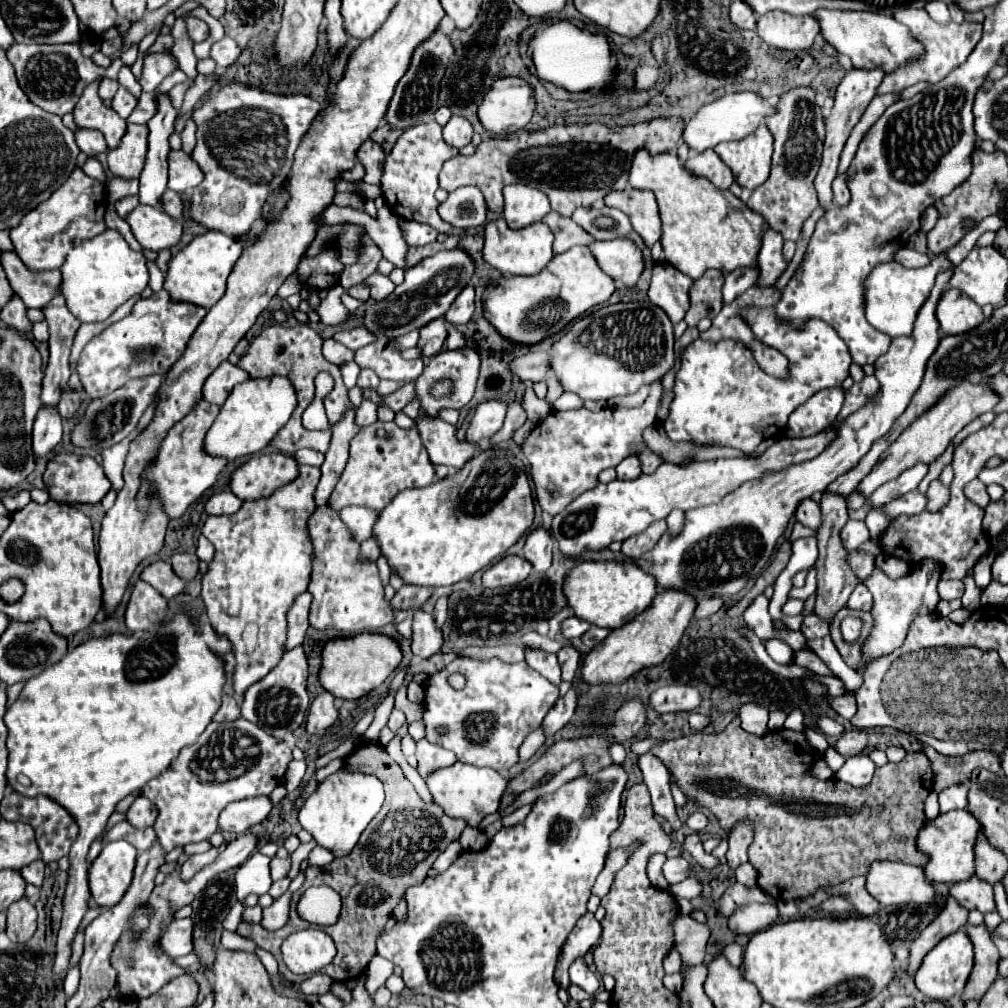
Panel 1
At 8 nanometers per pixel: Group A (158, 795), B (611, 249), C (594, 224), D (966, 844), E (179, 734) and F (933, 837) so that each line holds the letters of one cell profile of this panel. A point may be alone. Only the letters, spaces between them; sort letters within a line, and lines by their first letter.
A
B
C
D F
E

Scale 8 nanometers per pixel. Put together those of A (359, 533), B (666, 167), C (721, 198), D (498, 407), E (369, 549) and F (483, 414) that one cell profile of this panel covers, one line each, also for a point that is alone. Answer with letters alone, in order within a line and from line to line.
A
B C
D F
E

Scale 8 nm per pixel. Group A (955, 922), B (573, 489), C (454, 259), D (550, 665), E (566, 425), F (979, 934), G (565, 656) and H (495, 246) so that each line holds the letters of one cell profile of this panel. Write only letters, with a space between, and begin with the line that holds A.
A
B E
C
D
F
G
H

